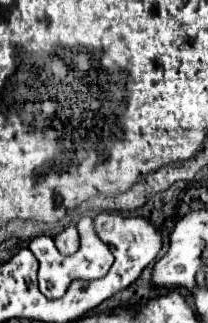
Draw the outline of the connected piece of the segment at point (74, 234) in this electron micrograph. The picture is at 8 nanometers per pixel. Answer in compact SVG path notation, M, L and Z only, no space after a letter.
M70 226L70 228L66 228L64 232L60 232L60 234L56 236L56 246L58 246L58 250L60 250L64 256L76 254L78 248L80 248L78 228L76 228L76 226Z

